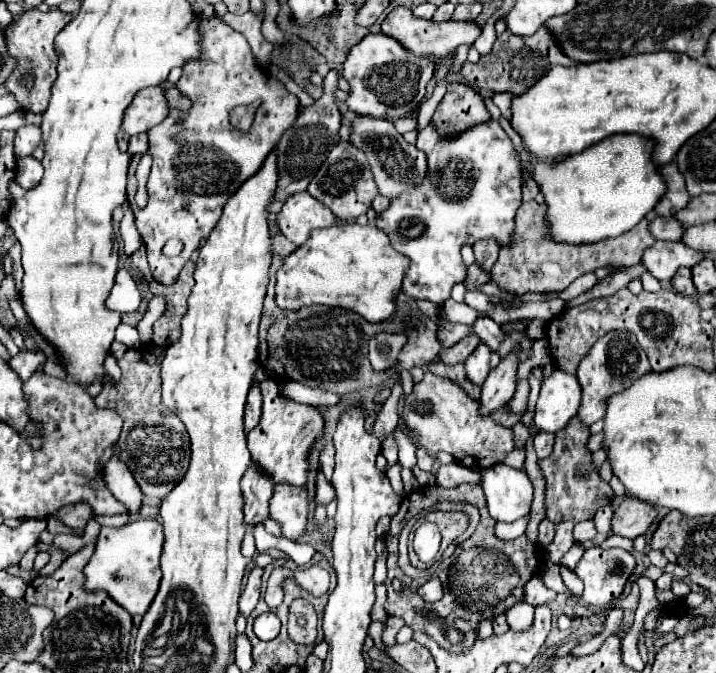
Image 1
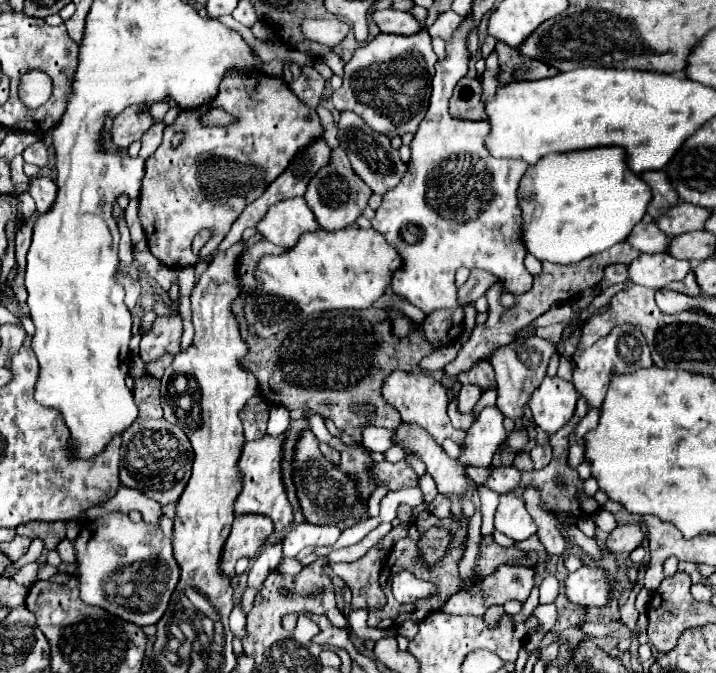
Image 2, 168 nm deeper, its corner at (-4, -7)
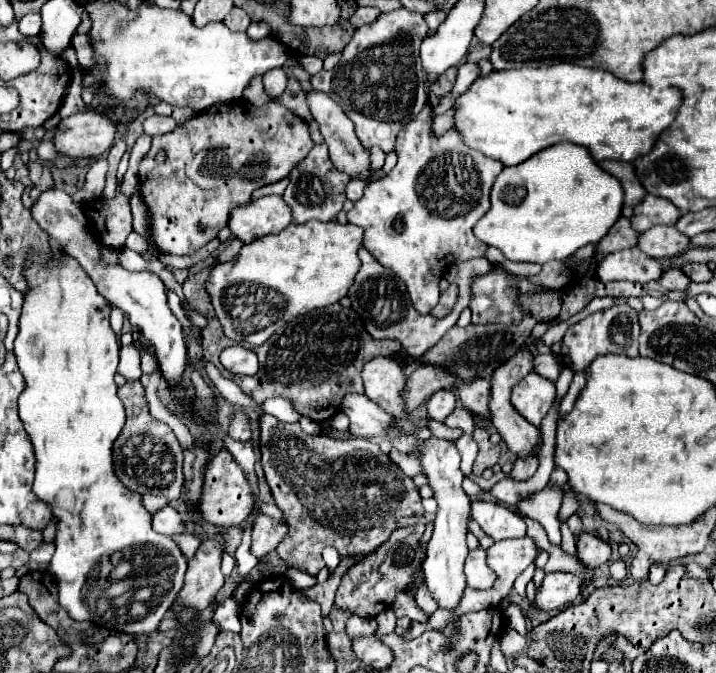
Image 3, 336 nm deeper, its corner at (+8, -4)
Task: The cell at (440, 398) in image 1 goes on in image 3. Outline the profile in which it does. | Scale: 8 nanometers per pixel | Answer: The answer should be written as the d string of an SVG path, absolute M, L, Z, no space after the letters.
M376 357L368 361L362 369L362 381L366 395L380 405L386 413L406 419L408 413L404 413L404 385L406 375L402 367L390 359L390 357Z

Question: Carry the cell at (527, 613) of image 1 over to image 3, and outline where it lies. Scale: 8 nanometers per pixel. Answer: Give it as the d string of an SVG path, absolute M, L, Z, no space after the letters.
M482 547L472 549L468 553L468 561L464 565L464 573L466 573L468 587L472 587L472 589L492 589L492 585L496 581L496 573L492 573L488 569L486 551Z

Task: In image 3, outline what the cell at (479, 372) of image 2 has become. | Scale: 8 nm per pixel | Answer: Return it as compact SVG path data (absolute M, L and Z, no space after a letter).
M476 377L476 381L464 381L458 385L458 395L462 405L482 417L488 417L488 397L490 397L490 383L486 379Z

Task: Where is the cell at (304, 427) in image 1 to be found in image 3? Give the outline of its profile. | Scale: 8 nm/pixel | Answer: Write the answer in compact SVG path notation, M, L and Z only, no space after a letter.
M222 447L206 465L206 477L204 477L204 489L200 497L198 511L204 517L204 521L216 525L216 527L234 527L248 521L248 517L254 511L254 491L250 487L250 481L242 467L236 463L232 453Z

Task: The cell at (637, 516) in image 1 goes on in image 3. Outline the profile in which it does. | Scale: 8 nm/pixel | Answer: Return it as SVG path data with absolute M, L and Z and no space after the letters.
M580 533L578 537L578 559L590 569L594 571L600 563L606 563L610 559L610 553L612 553L612 547L608 541L592 535L592 533Z

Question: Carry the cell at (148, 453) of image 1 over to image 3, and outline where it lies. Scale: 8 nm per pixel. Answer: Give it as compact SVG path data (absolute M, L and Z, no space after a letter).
M126 381L118 387L118 395L126 407L126 425L120 431L118 439L112 447L112 463L114 473L122 485L136 493L152 493L162 495L168 501L178 499L182 493L184 477L182 477L182 447L172 433L172 429L160 421L156 421L146 403L146 391L140 381Z

